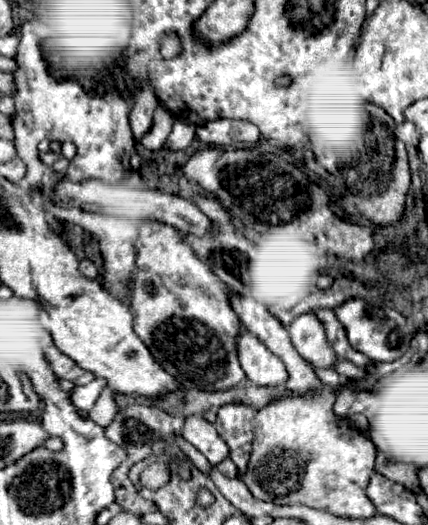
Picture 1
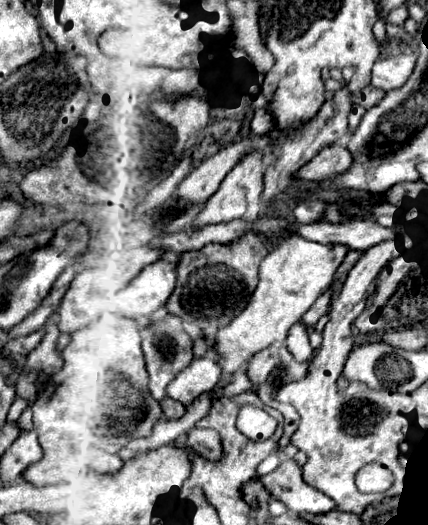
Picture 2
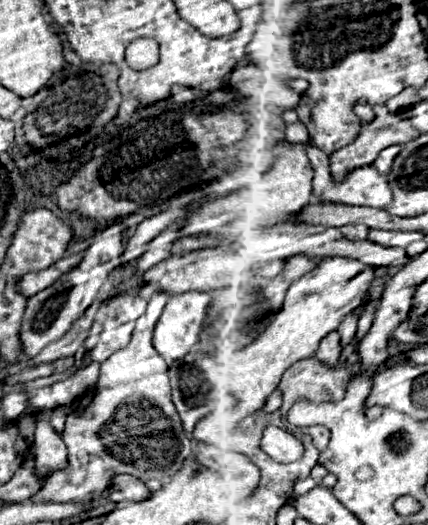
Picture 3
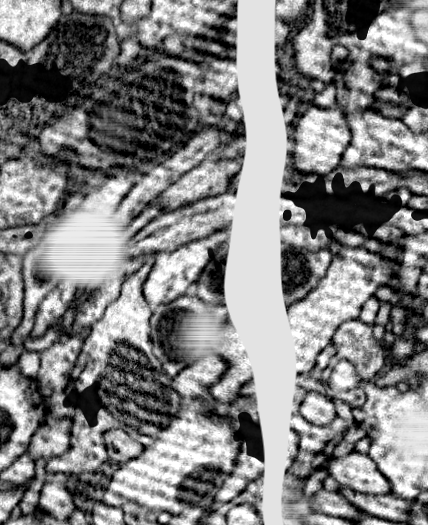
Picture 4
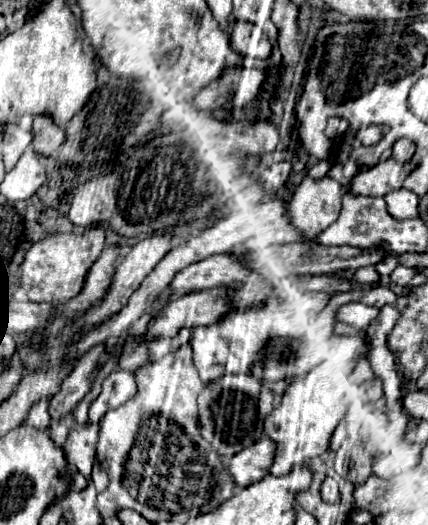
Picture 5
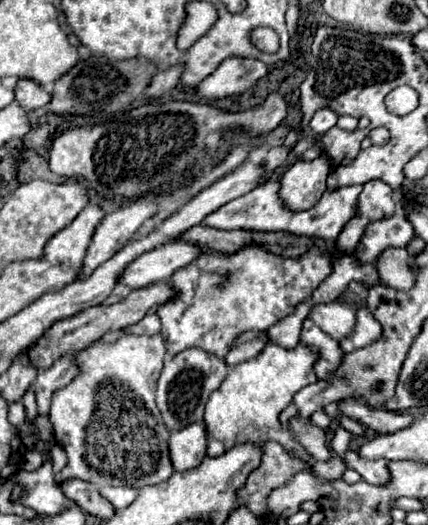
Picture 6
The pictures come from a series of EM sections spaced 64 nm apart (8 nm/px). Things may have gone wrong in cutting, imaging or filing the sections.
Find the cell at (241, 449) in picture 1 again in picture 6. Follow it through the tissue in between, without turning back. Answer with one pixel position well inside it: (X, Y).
(188, 380)

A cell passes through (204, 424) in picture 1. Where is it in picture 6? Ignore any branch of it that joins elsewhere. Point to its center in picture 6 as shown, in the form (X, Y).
(187, 449)

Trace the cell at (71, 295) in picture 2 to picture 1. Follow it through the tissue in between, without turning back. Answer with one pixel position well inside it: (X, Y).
(309, 340)

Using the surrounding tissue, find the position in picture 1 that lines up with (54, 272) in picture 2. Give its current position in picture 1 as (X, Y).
(341, 317)

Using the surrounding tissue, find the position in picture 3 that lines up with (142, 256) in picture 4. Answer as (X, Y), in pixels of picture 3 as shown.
(150, 303)

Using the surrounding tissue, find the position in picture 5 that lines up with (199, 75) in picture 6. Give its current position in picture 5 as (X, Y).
(198, 77)

